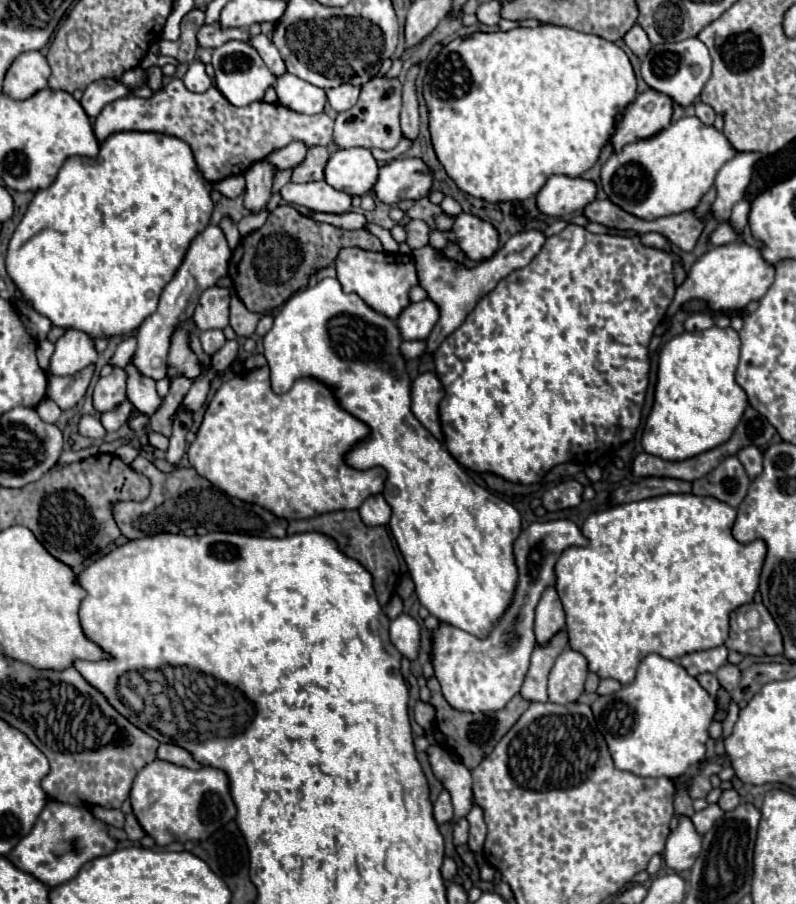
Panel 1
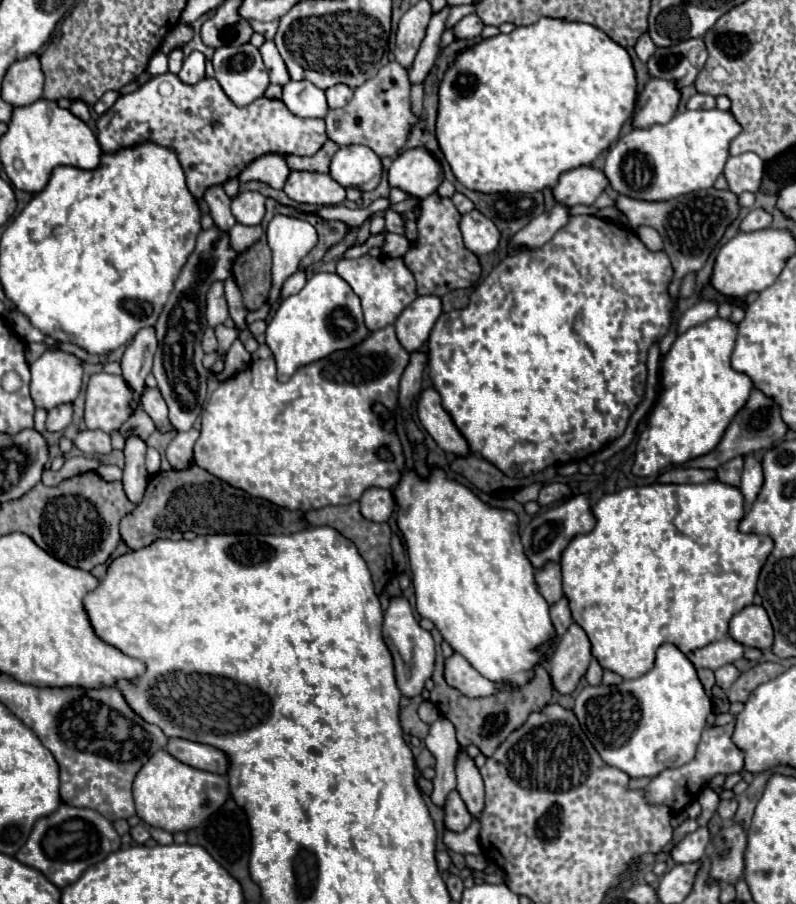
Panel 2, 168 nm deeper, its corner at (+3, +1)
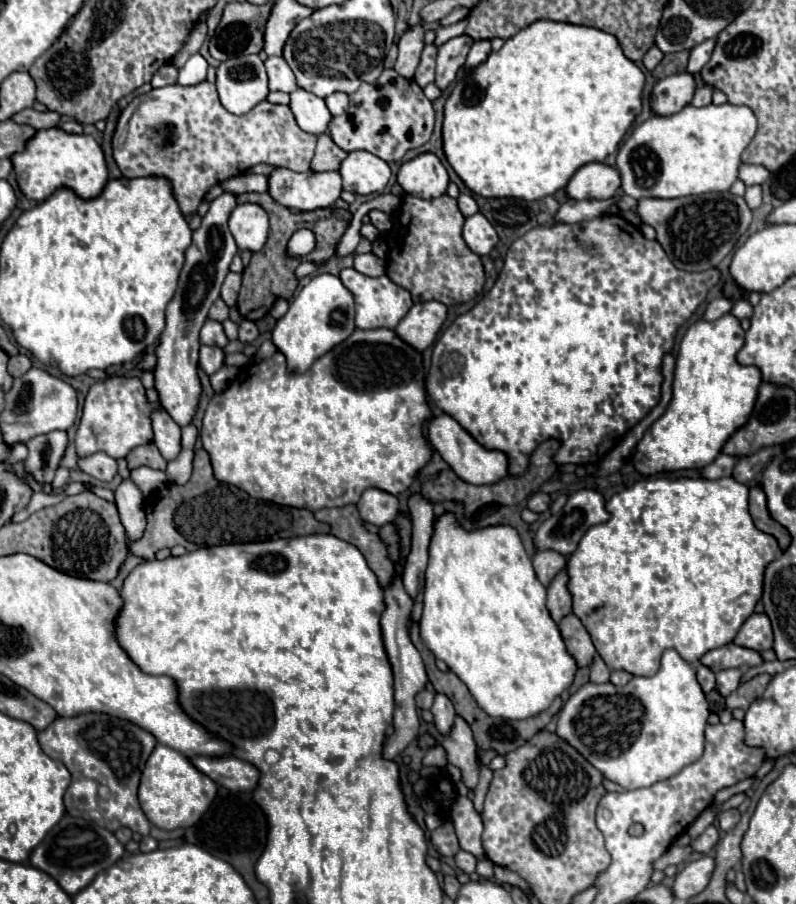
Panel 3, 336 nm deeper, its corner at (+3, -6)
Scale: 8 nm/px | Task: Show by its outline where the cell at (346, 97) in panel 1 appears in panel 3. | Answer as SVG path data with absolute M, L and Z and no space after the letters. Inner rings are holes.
M335 93L335 95L329 95L325 99L325 103L327 103L331 115L341 115L341 113L345 113L345 109L349 105L349 97L345 93Z

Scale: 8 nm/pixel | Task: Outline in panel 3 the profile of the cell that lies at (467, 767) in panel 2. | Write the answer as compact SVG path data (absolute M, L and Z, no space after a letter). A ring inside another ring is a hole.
M455 717L455 725L451 733L443 739L443 747L447 751L449 763L461 769L461 781L469 791L475 791L479 783L479 765L477 765L477 747L473 741L471 727L463 723L463 719Z

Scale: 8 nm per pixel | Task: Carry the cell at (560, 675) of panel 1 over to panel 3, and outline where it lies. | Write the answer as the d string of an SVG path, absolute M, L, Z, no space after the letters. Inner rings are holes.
M571 613L571 615L563 617L563 623L559 623L559 631L561 631L565 647L567 647L569 655L575 659L577 667L579 669L589 667L595 657L595 647L591 643L589 633L581 625L581 621Z

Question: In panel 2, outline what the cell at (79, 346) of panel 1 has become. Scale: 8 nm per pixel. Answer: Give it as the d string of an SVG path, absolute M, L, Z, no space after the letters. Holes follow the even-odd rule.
M45 352L41 358L37 358L31 366L31 400L35 404L35 408L43 408L43 410L51 410L57 408L61 404L71 404L79 390L81 390L81 376L83 376L83 368L81 368L81 360L75 358L73 354L67 352Z

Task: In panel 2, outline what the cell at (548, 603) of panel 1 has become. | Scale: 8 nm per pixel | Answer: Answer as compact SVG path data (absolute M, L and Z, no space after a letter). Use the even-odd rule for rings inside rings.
M551 562L551 564L543 564L543 568L539 568L535 572L535 580L539 586L539 592L543 594L543 598L553 604L563 596L561 590L561 564L559 562Z

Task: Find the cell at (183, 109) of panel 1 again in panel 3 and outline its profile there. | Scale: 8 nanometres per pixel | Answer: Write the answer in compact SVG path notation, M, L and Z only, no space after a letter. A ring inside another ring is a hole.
M203 81L193 87L167 85L135 97L121 111L121 117L113 133L113 159L119 165L121 173L125 177L143 177L143 175L169 177L175 189L175 199L179 199L179 207L185 217L197 213L199 203L203 201L205 193L213 185L237 177L253 165L269 163L291 171L309 171L311 159L315 155L315 147L317 147L317 137L297 127L293 113L289 111L287 105L273 105L269 101L261 101L249 113L237 117L221 105L217 89L209 81Z

